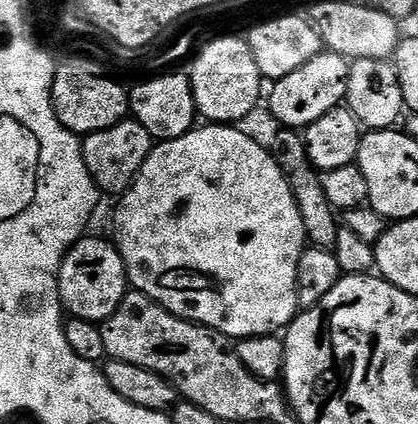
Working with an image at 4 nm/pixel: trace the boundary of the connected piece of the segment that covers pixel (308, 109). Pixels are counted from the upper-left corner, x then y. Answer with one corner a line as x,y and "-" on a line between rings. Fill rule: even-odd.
330,51
318,53
305,67
289,71
281,80
274,82
271,89
271,113
280,121
283,129
306,131
326,113
333,112
344,104
347,95
347,76
351,70
348,58

